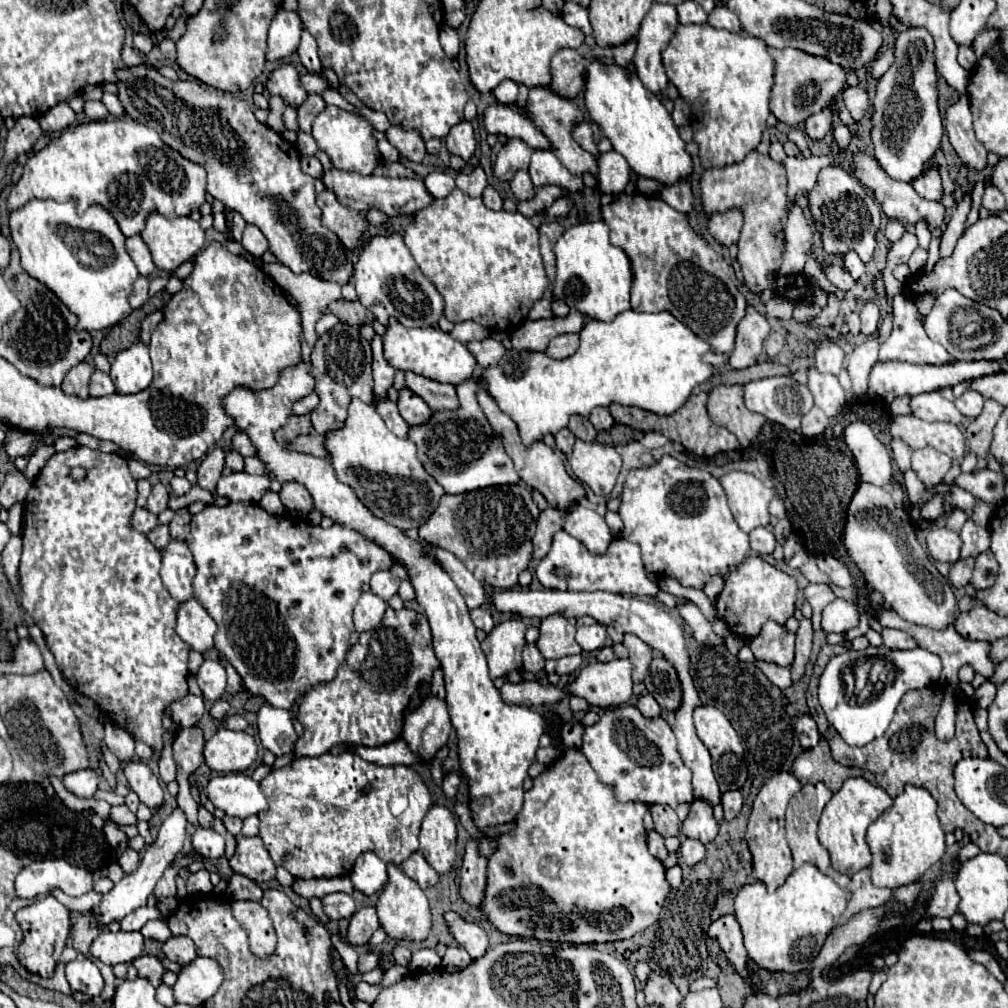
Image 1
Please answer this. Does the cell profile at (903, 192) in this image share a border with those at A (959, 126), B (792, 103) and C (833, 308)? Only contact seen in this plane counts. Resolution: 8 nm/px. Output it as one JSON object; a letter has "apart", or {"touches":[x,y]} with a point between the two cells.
{"A":"apart","B":"apart","C":"apart"}

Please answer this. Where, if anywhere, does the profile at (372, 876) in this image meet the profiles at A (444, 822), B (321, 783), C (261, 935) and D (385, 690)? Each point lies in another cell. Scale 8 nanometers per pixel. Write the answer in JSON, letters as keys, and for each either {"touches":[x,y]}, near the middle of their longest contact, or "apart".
{"A":"apart","B":{"touches":[366,851]},"C":"apart","D":"apart"}

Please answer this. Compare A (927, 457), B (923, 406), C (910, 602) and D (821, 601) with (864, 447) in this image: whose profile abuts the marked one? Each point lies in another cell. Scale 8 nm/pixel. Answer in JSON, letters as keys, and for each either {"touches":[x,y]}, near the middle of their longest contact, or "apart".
{"A":"apart","B":"apart","C":{"touches":[871,483]},"D":"apart"}

